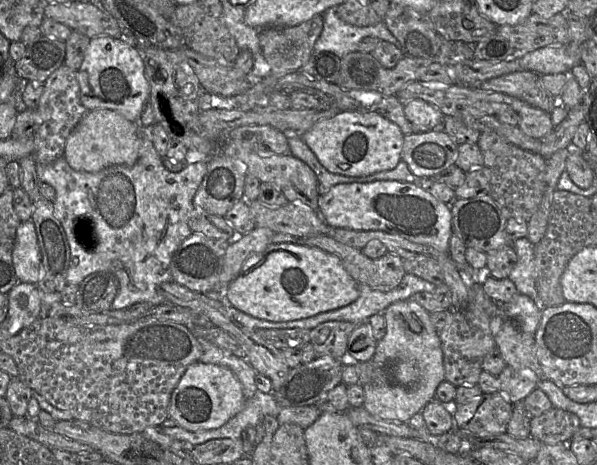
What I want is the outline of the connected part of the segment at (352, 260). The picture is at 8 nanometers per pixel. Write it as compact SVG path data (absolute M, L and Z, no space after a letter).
M328 235L301 238L299 245L315 246L340 258L343 267L357 282L371 289L389 292L402 281L406 272L403 259L387 252L377 259L368 258L360 249L345 245Z

